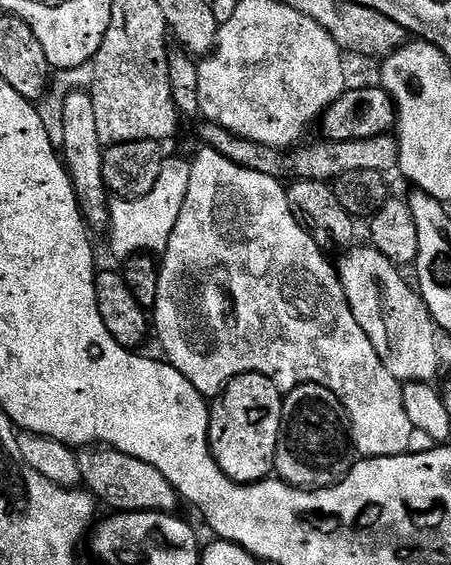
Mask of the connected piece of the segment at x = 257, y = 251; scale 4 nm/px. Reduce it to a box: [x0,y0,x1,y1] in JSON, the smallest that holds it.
[151,147,413,457]

